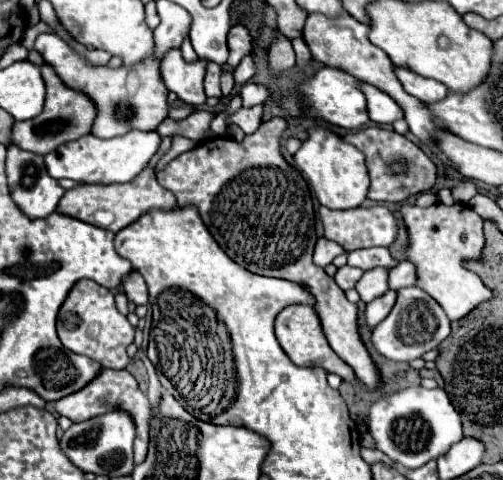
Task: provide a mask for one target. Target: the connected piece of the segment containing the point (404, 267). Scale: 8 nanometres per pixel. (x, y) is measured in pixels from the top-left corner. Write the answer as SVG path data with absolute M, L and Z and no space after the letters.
M409 260L399 262L391 272L389 272L389 286L391 290L399 290L405 286L413 286L417 284L417 270L415 264Z

